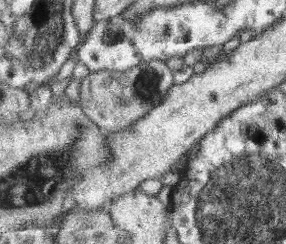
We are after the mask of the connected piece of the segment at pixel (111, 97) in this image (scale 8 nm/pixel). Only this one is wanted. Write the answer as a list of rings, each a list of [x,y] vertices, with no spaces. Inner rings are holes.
[[[151,61],[137,65],[129,72],[123,71],[102,71],[100,73],[90,73],[82,80],[79,91],[78,105],[83,109],[87,118],[90,118],[99,128],[100,132],[110,133],[116,131],[124,131],[128,129],[132,123],[140,121],[140,118],[152,111],[162,103],[162,100],[167,96],[170,88],[175,85],[175,73],[170,70],[170,66],[164,61]]]

